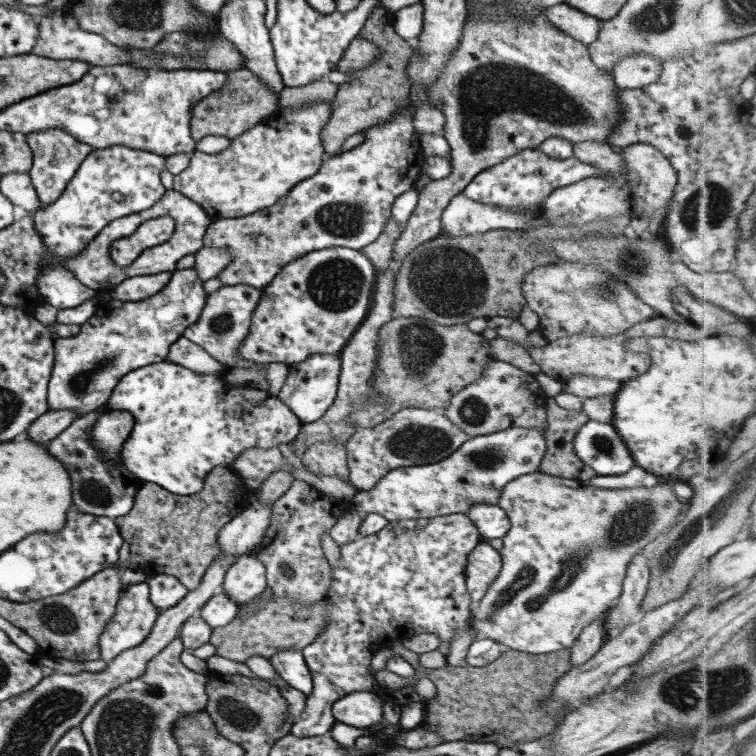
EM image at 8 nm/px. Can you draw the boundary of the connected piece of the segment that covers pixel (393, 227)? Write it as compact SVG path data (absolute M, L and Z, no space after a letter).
M389 216L382 234L372 244L361 250L362 254L368 258L375 268L377 276L384 274L386 270L390 270L394 265L394 248L395 240L400 236L403 230L400 225L396 225L396 221Z

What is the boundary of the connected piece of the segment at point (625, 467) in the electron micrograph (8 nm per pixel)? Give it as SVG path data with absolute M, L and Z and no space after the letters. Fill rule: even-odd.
M589 420L576 434L574 450L600 477L624 474L635 465L628 447L612 424Z

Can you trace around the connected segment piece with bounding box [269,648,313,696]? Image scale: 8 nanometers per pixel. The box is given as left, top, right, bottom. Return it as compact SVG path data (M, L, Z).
M287 648L277 652L269 660L278 676L292 688L302 691L307 696L312 694L313 680L302 651Z

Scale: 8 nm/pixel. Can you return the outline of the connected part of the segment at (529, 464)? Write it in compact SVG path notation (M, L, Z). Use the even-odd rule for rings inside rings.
M512 426L506 430L496 431L494 434L471 437L450 456L436 464L398 467L389 470L374 488L367 491L358 490L348 505L358 512L380 514L389 521L426 519L456 513L466 514L478 502L497 505L502 489L511 480L539 471L541 460L547 449L546 439L542 432L544 432L544 426L537 426L537 428Z

